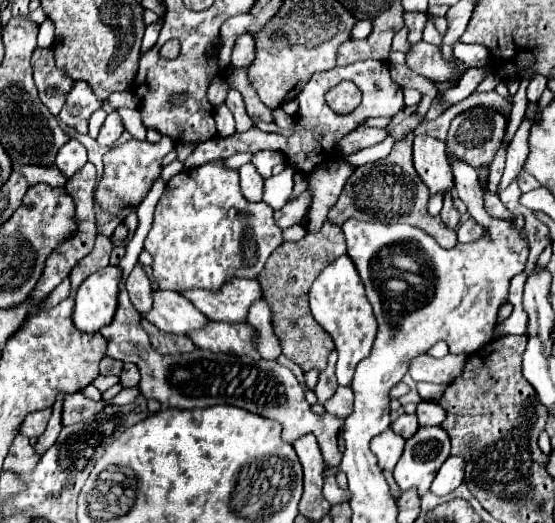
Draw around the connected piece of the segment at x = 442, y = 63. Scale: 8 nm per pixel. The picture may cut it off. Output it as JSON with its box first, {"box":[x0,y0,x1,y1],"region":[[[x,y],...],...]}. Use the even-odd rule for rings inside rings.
{"box":[406,41,468,83],"region":[[[424,41],[410,47],[410,51],[406,53],[406,65],[408,65],[412,71],[416,71],[416,73],[428,77],[428,79],[434,81],[434,83],[446,83],[446,81],[452,79],[452,77],[460,79],[460,77],[468,71],[468,65],[464,65],[460,59],[458,59],[456,71],[454,71],[454,69],[446,63],[446,59],[442,57],[440,47],[432,47],[432,45],[424,43]]]}

